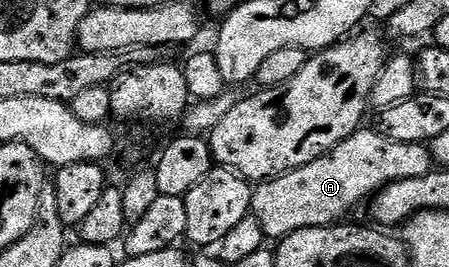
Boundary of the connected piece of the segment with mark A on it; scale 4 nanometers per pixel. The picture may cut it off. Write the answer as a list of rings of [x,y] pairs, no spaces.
[[[366,126],[361,130],[344,138],[337,146],[330,149],[320,158],[308,162],[282,176],[263,180],[254,188],[254,206],[252,214],[260,222],[267,238],[281,238],[292,234],[296,230],[305,228],[324,228],[337,225],[357,204],[362,204],[371,199],[375,194],[395,184],[397,180],[420,178],[432,171],[432,157],[426,144],[409,144],[396,142],[396,138],[388,138],[384,133]]]

